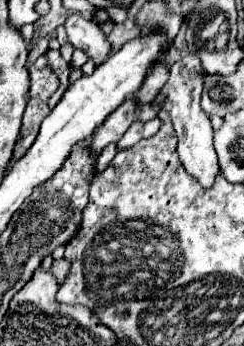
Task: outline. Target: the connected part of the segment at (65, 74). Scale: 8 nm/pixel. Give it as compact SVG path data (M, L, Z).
M47 50L47 62L49 62L49 68L59 76L59 90L49 98L49 108L55 108L55 104L61 100L61 96L65 94L67 86L69 86L69 72L71 72L71 66L69 62L63 60L63 56L59 54L59 50Z

